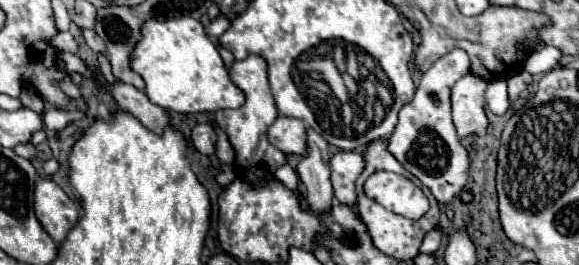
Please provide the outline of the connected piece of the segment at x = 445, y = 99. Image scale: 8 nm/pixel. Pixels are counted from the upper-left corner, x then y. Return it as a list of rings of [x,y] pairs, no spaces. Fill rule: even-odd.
[[[453,49],[423,73],[411,103],[399,111],[399,123],[389,137],[389,151],[411,171],[425,187],[431,189],[437,203],[447,205],[463,189],[469,173],[469,155],[459,143],[451,121],[451,87],[471,71],[471,61],[463,49]]]

